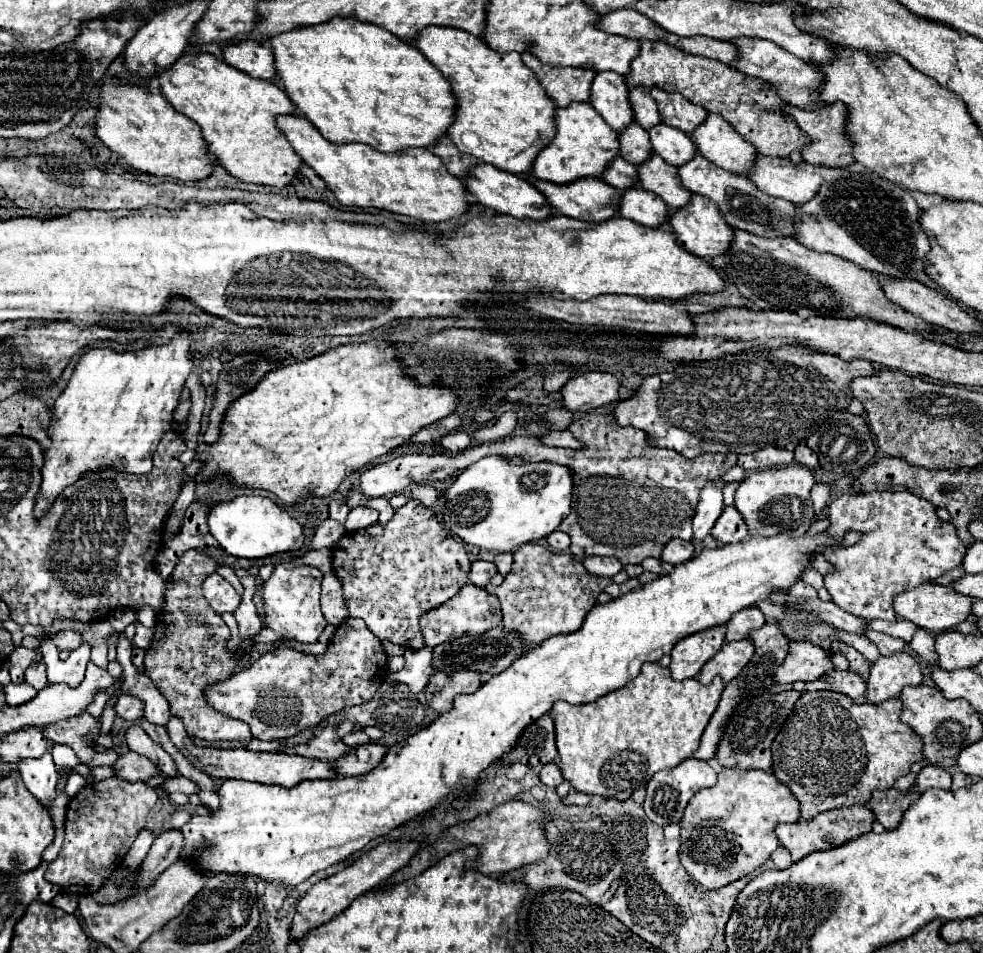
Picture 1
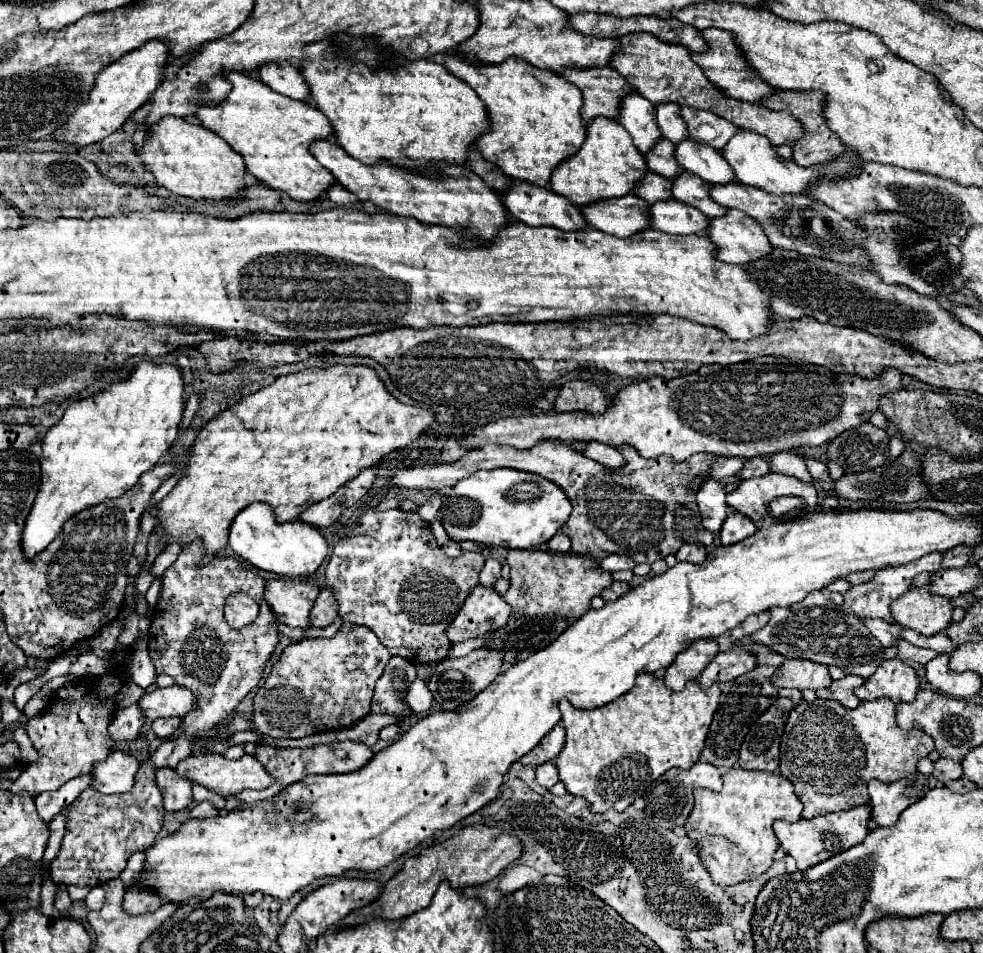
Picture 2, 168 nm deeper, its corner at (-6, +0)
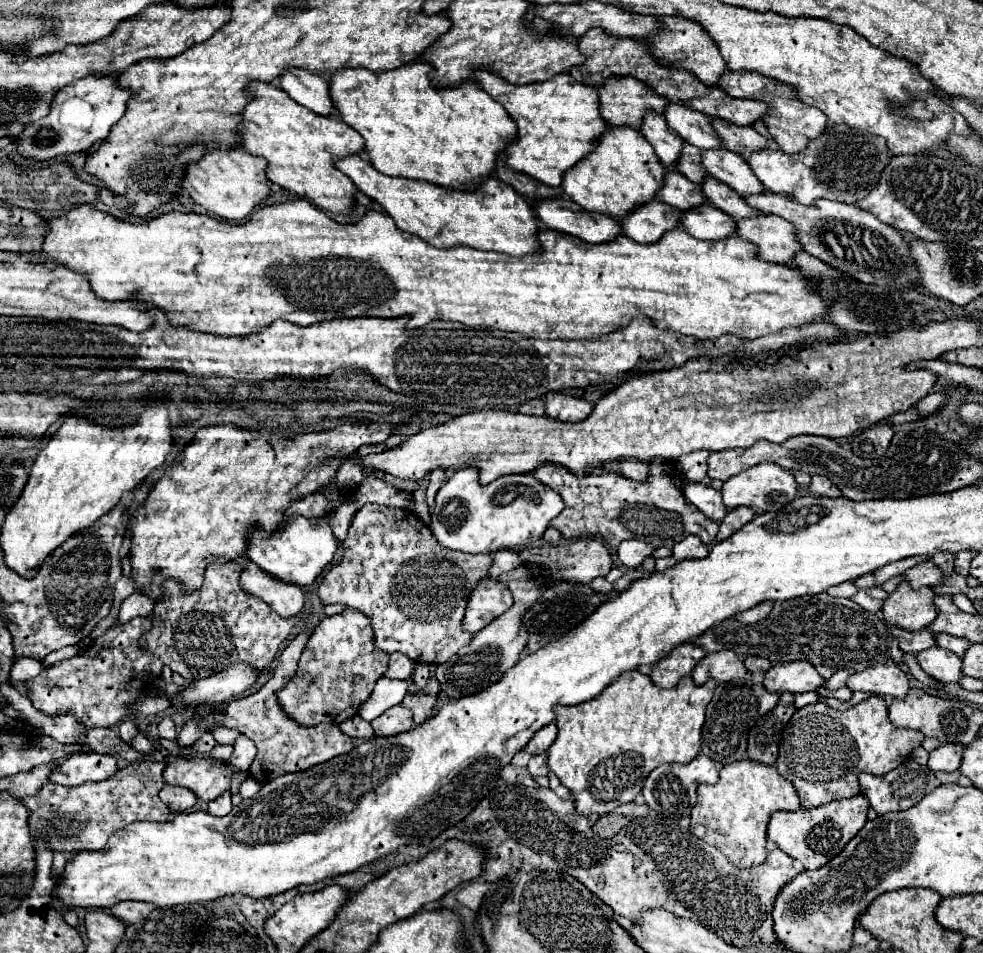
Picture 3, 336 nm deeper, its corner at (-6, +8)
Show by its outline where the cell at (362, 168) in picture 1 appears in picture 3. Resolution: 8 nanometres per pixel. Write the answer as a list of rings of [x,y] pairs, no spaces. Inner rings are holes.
[[[356,153],[336,161],[334,165],[346,173],[362,193],[378,201],[400,229],[418,235],[434,247],[448,249],[456,245],[468,245],[510,257],[524,257],[538,251],[538,223],[530,203],[516,195],[516,191],[500,179],[484,179],[476,191],[458,191],[428,181],[388,177],[376,171],[366,159]]]

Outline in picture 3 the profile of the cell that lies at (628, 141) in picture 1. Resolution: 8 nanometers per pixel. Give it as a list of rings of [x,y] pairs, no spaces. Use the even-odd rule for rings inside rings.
[[[690,143],[682,145],[682,151],[678,155],[678,161],[674,163],[674,169],[678,173],[682,173],[686,179],[690,179],[692,183],[700,181],[700,175],[704,175],[704,167],[700,163],[700,149],[692,147]]]

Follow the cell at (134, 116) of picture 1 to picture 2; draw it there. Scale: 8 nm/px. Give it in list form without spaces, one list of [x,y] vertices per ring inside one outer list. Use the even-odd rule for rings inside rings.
[[[164,117],[152,129],[146,129],[142,161],[156,181],[180,197],[196,201],[234,201],[242,199],[246,183],[244,159],[210,129],[176,117]]]

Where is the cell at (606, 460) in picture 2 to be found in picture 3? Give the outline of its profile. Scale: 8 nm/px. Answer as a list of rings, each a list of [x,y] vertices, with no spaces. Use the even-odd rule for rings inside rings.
[[[622,459],[618,463],[620,471],[624,477],[634,479],[634,481],[644,481],[648,477],[648,463],[640,459]]]

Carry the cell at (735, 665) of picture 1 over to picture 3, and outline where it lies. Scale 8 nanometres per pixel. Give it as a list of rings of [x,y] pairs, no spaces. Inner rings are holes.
[[[716,651],[708,653],[692,671],[692,679],[702,685],[708,679],[716,681],[730,681],[730,679],[746,679],[750,671],[746,669],[744,661],[734,651]]]

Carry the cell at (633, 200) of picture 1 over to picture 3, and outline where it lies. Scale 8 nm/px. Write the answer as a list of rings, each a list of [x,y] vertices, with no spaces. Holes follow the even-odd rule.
[[[710,203],[684,211],[682,219],[680,219],[680,225],[690,235],[694,235],[698,239],[708,239],[708,241],[722,239],[724,235],[732,235],[734,233],[732,223],[736,223],[736,221],[730,215],[712,207]]]

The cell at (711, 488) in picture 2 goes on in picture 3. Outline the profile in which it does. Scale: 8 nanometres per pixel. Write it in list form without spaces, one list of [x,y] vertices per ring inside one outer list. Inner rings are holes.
[[[688,481],[684,487],[684,495],[686,499],[696,505],[706,517],[714,519],[714,521],[722,521],[726,515],[726,507],[722,503],[722,493],[710,485],[704,483],[696,483],[696,481]]]

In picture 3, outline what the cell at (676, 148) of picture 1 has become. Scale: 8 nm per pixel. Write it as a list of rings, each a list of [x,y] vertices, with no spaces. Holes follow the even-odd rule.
[[[706,149],[702,151],[702,165],[708,175],[726,183],[740,195],[754,195],[764,191],[762,183],[752,175],[748,163],[744,163],[742,155],[736,155],[728,149]]]

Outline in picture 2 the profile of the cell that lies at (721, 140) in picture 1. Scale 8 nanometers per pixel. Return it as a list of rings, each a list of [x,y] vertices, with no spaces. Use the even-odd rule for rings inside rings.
[[[752,131],[736,133],[724,147],[724,159],[730,163],[730,167],[734,169],[740,183],[750,185],[750,187],[760,187],[772,195],[806,195],[810,183],[814,183],[818,179],[826,179],[826,181],[830,181],[830,179],[836,181],[836,179],[846,179],[846,177],[852,179],[852,177],[860,175],[860,167],[862,167],[860,153],[852,151],[852,149],[846,149],[834,161],[826,161],[826,163],[810,165],[810,167],[798,167],[794,161],[782,159],[766,137],[752,133]]]

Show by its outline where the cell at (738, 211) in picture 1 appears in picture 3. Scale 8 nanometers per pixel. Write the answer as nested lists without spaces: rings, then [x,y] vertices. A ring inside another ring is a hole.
[[[758,193],[742,197],[750,207],[784,217],[796,229],[796,239],[804,251],[848,273],[862,283],[876,283],[890,289],[908,289],[916,285],[916,271],[908,267],[908,241],[894,227],[878,221],[872,213],[846,203],[818,199],[814,205],[802,205],[792,195]]]

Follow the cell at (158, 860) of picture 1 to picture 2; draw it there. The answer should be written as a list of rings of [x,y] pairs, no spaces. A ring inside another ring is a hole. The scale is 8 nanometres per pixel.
[[[128,887],[126,895],[124,895],[124,911],[128,915],[146,915],[156,911],[158,907],[162,907],[166,901],[160,899],[156,893],[152,895],[150,889],[136,889],[136,887]]]

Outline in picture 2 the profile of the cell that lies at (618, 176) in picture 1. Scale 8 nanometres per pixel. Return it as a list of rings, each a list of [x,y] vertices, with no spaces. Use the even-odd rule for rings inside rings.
[[[648,173],[636,187],[636,195],[646,203],[656,203],[656,199],[672,199],[672,179]]]

